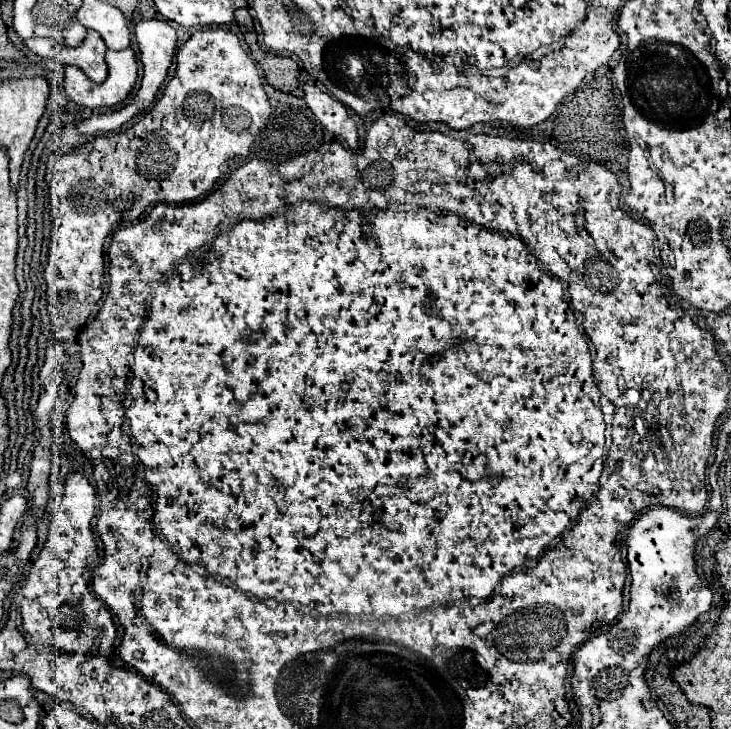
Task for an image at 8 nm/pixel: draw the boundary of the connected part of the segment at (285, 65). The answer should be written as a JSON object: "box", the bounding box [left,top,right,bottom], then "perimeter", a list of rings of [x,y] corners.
{"box":[257,51,301,97],"perimeter":[[[259,51],[257,61],[265,73],[267,83],[283,93],[301,97],[301,89],[299,89],[299,67],[291,57],[281,57],[281,55],[271,55],[265,51]]]}

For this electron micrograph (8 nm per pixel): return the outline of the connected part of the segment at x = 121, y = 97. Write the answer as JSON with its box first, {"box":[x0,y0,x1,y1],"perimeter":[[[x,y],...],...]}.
{"box":[63,49,137,109],"perimeter":[[[123,49],[123,51],[107,50],[105,61],[108,65],[108,76],[105,83],[97,85],[91,83],[91,79],[87,79],[87,75],[83,75],[83,71],[79,67],[65,67],[65,81],[63,81],[63,89],[65,95],[75,101],[77,105],[89,107],[89,109],[101,109],[101,107],[115,107],[119,103],[123,103],[127,99],[127,95],[131,93],[131,89],[135,87],[137,81],[137,61],[135,61],[135,53],[133,49]]]}

